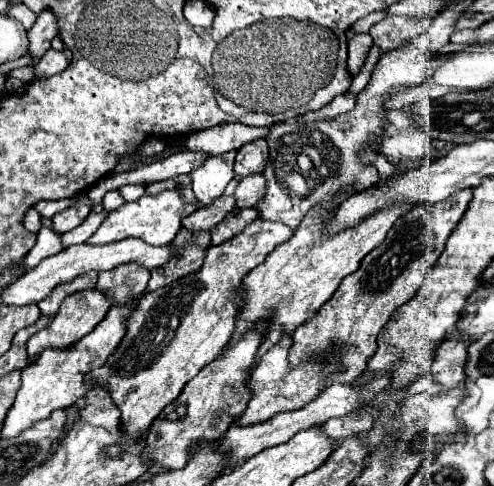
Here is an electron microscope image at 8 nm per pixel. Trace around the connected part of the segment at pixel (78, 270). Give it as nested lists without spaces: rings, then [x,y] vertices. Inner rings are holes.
[[[129,237],[125,241],[117,241],[113,245],[101,245],[101,247],[87,245],[87,243],[71,245],[63,251],[43,259],[41,265],[37,265],[37,269],[31,269],[29,273],[25,273],[25,277],[19,277],[13,285],[5,287],[3,293],[1,293],[1,303],[3,305],[17,305],[17,307],[33,305],[33,303],[43,301],[57,285],[73,281],[77,275],[83,275],[83,273],[89,273],[89,271],[115,269],[123,263],[137,263],[145,269],[153,269],[153,267],[161,267],[163,263],[167,263],[171,259],[171,255],[173,255],[173,249],[169,245],[153,247],[153,245],[145,245],[145,241],[137,241],[133,237]]]

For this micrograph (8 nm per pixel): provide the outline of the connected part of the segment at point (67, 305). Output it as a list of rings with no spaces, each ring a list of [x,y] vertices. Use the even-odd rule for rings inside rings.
[[[97,289],[69,295],[61,303],[61,309],[51,319],[51,323],[45,329],[37,331],[33,337],[29,337],[29,341],[27,341],[27,355],[31,357],[31,355],[37,355],[37,353],[41,353],[45,349],[69,349],[69,347],[73,347],[79,339],[83,339],[87,333],[91,333],[97,327],[97,323],[107,315],[109,307],[111,307],[109,299],[101,291],[97,291]]]

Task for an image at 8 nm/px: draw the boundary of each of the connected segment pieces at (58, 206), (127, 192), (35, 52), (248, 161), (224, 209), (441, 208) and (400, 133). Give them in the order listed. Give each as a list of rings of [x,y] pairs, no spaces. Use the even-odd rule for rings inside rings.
[[[75,195],[75,197],[71,197],[71,199],[65,197],[65,199],[59,199],[59,201],[41,201],[41,203],[35,205],[35,209],[39,211],[41,217],[51,219],[55,213],[59,213],[59,211],[63,211],[63,209],[69,209],[71,205],[81,203],[81,201],[85,201],[85,199],[87,199],[87,195]]]
[[[123,185],[123,187],[119,187],[117,191],[121,193],[121,197],[123,197],[125,201],[137,201],[139,197],[143,197],[145,187],[139,187],[139,185]]]
[[[43,9],[37,15],[35,25],[29,29],[29,53],[35,57],[35,61],[39,61],[39,57],[45,55],[57,33],[59,31],[57,31],[55,13],[51,9]]]
[[[257,139],[247,145],[243,145],[237,151],[234,161],[234,172],[238,176],[245,177],[253,173],[261,173],[267,161],[267,141]]]
[[[217,197],[211,205],[197,207],[191,215],[183,219],[183,225],[191,231],[209,231],[213,225],[217,225],[231,209],[233,209],[233,197]]]
[[[461,189],[445,201],[431,205],[429,209],[415,205],[409,213],[401,215],[395,221],[393,229],[387,233],[385,241],[365,255],[355,273],[341,281],[333,297],[321,307],[321,313],[317,313],[317,317],[313,317],[309,325],[301,325],[301,329],[293,333],[293,345],[289,353],[291,367],[299,367],[303,363],[303,357],[325,355],[333,351],[341,361],[341,371],[333,371],[325,379],[323,387],[329,387],[333,383],[349,385],[353,379],[357,379],[365,371],[367,359],[377,349],[379,331],[389,321],[393,311],[415,295],[429,267],[441,255],[447,237],[467,211],[469,199],[471,189]]]
[[[409,109],[389,111],[389,129],[385,129],[379,153],[389,161],[399,159],[427,159],[435,149],[431,137],[417,127]]]

